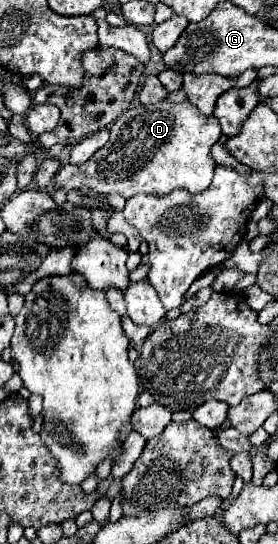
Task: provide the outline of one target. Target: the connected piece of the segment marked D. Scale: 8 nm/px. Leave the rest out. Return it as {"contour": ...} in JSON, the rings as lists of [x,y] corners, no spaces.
{"contour":[[[159,102],[159,104],[137,104],[131,106],[129,110],[125,110],[109,128],[109,142],[99,148],[85,164],[81,166],[73,166],[67,164],[65,168],[61,168],[55,176],[53,188],[75,188],[81,190],[83,186],[91,188],[97,194],[121,194],[123,198],[131,198],[135,194],[167,194],[171,190],[177,188],[187,188],[191,194],[203,192],[209,188],[211,184],[211,176],[215,170],[215,162],[211,160],[211,146],[213,142],[217,142],[221,138],[221,128],[219,128],[219,120],[215,120],[215,116],[205,116],[201,114],[195,104],[191,102],[179,102],[179,104],[171,104],[171,102]]]}

